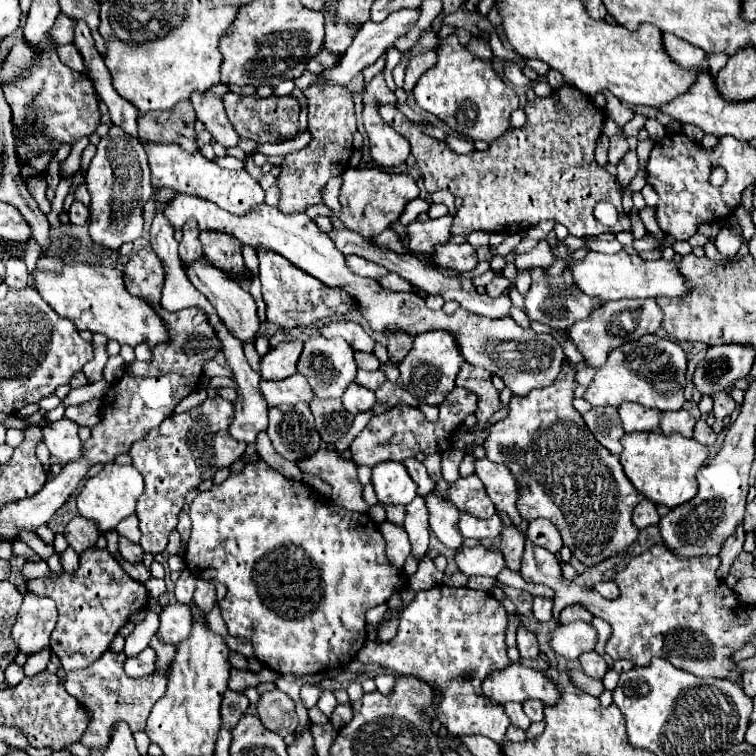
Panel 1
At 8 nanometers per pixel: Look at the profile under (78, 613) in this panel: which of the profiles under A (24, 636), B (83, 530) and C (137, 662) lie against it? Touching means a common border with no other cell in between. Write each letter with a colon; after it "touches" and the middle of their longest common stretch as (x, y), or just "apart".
A: touches (56, 609)
B: touches (86, 549)
C: apart

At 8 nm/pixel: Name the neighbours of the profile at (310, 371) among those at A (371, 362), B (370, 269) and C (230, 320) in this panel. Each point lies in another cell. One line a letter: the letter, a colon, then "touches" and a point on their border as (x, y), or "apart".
A: touches (355, 360)
B: apart
C: apart

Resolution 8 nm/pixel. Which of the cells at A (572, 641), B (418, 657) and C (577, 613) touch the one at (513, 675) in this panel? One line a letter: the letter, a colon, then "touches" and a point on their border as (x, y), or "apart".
A: apart
B: touches (486, 679)
C: apart

